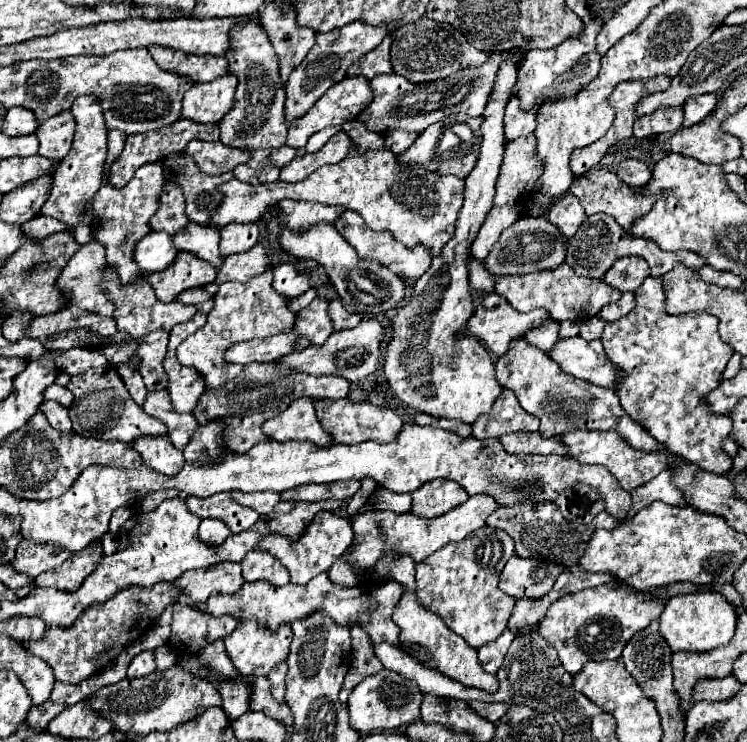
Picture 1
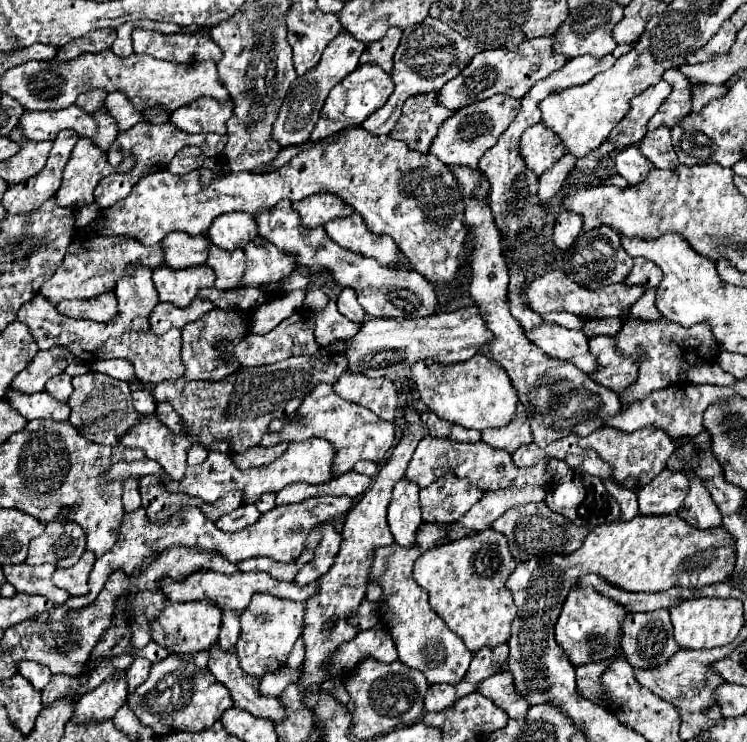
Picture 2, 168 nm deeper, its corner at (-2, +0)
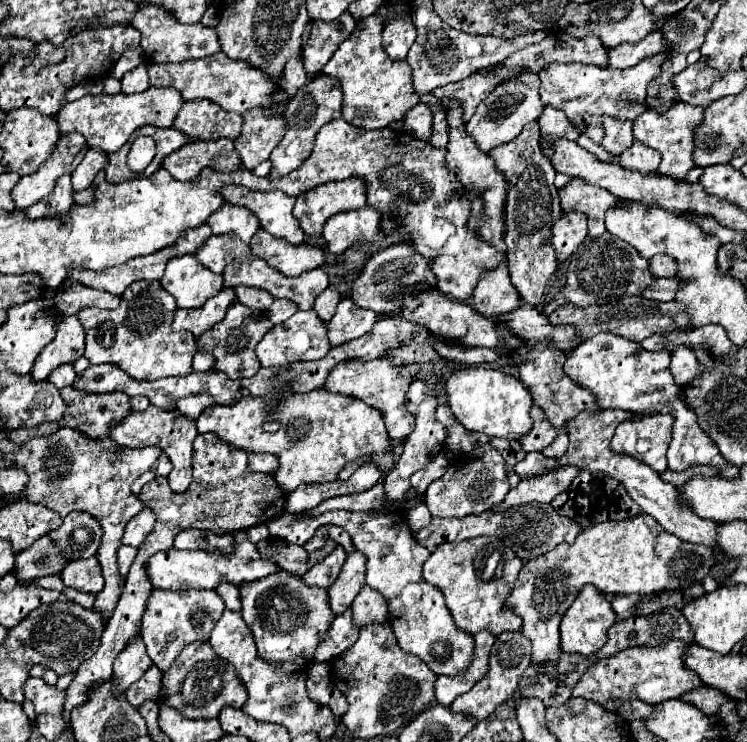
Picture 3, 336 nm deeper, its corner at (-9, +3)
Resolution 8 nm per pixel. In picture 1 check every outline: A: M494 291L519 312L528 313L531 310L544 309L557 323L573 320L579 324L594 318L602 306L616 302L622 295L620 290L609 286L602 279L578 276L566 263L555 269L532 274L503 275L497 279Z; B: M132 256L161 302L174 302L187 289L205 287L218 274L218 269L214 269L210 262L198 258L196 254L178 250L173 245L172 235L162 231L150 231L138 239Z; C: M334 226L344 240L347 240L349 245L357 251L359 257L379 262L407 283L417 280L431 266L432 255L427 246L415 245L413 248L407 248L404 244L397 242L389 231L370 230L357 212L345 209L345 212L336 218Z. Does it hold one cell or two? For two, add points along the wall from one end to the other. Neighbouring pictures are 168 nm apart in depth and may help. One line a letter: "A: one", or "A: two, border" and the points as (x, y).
A: one
B: two, border (179, 250), (169, 265), (158, 271), (152, 271), (145, 276)
C: one

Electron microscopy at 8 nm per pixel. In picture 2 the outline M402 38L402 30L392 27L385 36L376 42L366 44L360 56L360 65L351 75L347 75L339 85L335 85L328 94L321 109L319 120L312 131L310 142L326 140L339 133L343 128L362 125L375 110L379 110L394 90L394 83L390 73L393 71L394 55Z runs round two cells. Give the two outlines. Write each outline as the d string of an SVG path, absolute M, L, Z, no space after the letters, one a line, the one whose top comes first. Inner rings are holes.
M392 27L387 30L385 36L376 42L366 44L360 56L360 64L376 64L381 66L387 73L392 73L394 65L394 55L402 38L402 30Z
M360 64L355 71L351 72L351 75L347 75L339 85L331 89L310 136L310 142L331 138L349 126L362 125L375 110L379 110L387 102L393 90L394 83L390 73L376 64Z

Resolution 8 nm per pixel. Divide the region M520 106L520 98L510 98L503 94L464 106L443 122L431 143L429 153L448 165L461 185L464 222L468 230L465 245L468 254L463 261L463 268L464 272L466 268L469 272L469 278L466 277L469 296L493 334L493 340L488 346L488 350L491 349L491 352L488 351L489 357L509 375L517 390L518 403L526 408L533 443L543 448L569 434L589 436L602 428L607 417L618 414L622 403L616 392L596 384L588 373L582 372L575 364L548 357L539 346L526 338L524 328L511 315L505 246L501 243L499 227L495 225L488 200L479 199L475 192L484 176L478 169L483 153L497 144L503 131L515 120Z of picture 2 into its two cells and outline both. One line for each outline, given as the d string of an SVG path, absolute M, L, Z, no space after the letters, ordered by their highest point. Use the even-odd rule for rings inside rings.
M503 94L464 106L443 122L431 143L429 153L439 158L439 161L445 165L469 166L470 169L478 169L483 153L497 144L503 131L507 130L515 120L520 106L520 98L510 98Z
M448 165L448 168L461 185L463 194L464 222L468 230L465 245L468 254L463 261L463 268L464 272L466 268L469 272L469 278L466 277L469 296L493 334L488 346L488 350L491 349L491 352L488 351L489 357L507 372L517 390L518 403L526 408L533 443L543 448L569 434L589 436L602 428L607 417L619 413L622 405L619 396L596 384L588 373L582 372L575 364L548 357L539 346L526 338L524 328L511 315L508 305L509 268L499 227L495 225L488 200L475 195L484 174L480 169L470 169L469 166Z

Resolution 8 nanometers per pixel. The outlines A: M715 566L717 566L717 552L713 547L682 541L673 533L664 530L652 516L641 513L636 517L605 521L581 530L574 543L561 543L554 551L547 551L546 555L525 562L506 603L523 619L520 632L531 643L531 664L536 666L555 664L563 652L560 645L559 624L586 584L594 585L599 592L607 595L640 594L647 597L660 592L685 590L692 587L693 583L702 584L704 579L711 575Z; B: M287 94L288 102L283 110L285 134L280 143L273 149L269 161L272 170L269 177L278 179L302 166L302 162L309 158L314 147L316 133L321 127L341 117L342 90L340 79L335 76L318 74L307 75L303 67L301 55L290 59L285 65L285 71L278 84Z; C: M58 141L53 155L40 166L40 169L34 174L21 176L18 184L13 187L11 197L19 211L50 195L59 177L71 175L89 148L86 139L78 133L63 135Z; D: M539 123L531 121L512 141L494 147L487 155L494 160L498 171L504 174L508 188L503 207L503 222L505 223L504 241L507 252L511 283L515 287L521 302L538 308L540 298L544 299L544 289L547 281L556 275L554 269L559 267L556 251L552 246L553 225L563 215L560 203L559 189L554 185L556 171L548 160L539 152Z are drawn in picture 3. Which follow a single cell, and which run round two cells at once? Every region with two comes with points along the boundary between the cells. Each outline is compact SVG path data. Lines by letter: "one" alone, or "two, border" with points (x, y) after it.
A: one
B: two, border (313, 78), (300, 88), (288, 99)
C: one
D: one

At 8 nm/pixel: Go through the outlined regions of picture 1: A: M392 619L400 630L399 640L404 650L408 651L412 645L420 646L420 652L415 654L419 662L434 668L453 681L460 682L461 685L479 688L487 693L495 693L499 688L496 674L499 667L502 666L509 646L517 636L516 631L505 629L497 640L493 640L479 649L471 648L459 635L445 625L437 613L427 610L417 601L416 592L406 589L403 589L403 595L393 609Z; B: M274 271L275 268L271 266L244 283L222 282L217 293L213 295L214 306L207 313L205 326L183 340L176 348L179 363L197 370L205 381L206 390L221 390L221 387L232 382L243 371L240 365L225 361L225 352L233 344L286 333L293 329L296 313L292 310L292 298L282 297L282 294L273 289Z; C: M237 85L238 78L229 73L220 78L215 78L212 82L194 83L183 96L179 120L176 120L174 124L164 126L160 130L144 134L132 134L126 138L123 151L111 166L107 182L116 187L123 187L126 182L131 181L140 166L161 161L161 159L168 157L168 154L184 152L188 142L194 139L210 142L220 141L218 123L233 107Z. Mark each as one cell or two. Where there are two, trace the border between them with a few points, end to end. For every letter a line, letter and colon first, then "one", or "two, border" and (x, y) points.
A: two, border (478, 649), (478, 662), (488, 673), (495, 675)
B: one
C: two, border (181, 117), (201, 123), (217, 123)

